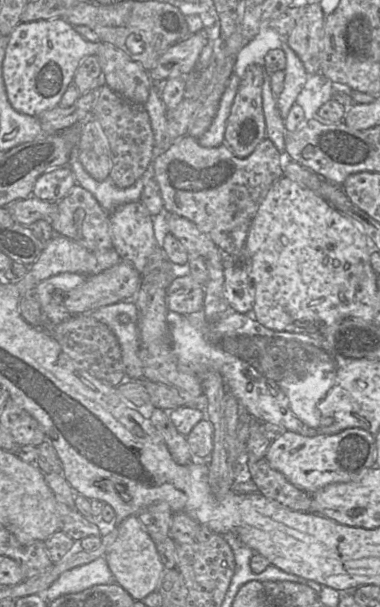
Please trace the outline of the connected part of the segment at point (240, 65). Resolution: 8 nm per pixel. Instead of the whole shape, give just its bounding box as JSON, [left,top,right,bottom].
[233,27,286,81]

